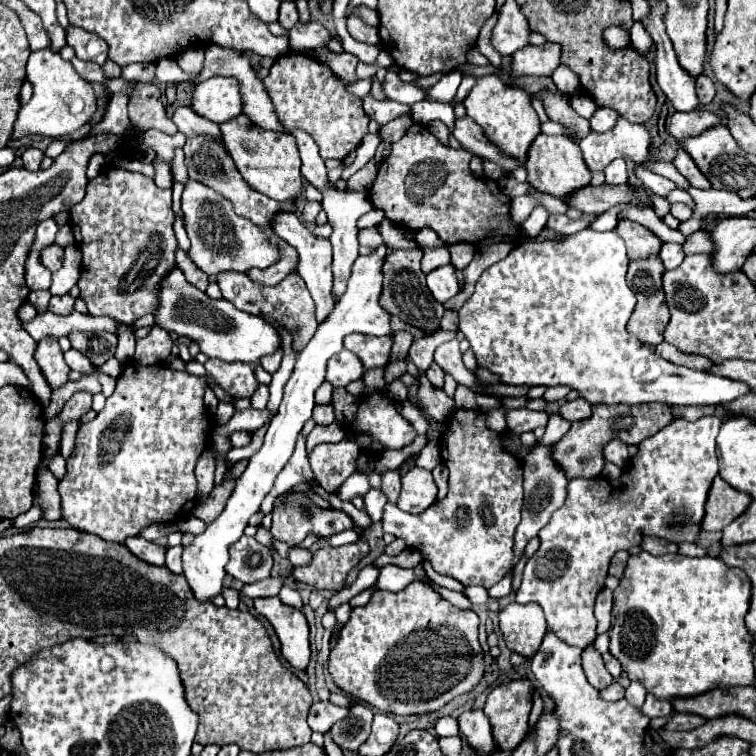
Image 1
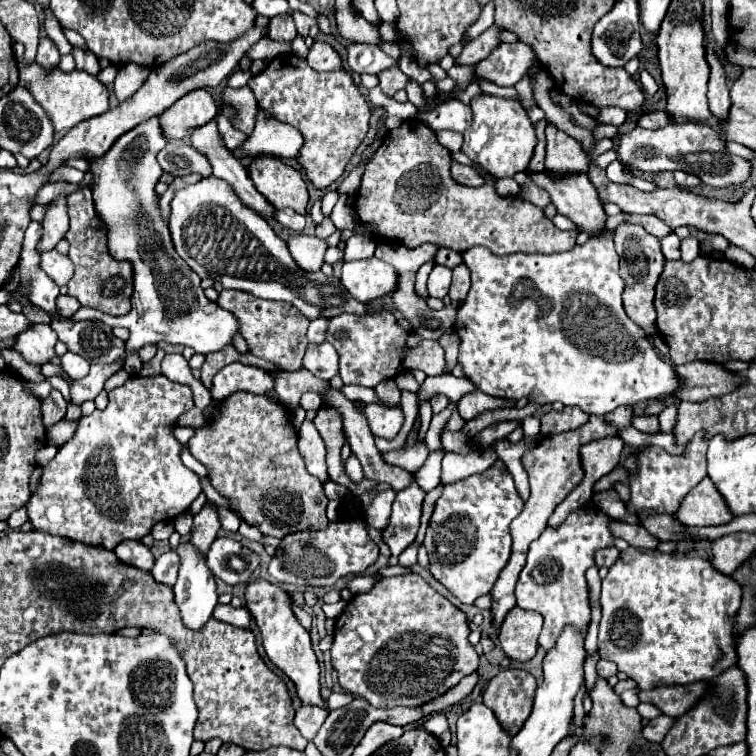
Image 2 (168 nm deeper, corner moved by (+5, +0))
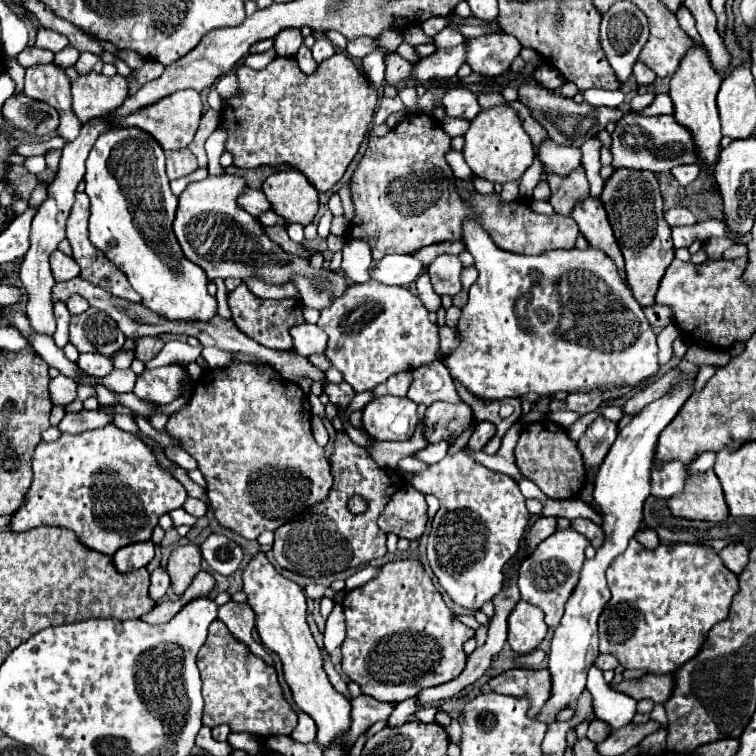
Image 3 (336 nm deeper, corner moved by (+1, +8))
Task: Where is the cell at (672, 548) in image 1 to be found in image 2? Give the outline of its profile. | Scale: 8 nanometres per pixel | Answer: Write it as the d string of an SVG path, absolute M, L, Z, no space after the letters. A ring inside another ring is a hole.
M611 519L609 529L615 537L625 539L631 547L645 547L645 549L655 549L659 545L659 541L655 541L653 535L649 535L641 525L629 525L629 523L621 523Z

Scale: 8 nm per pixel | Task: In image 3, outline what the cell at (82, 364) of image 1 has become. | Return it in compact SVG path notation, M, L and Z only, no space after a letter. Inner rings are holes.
M81 353L77 365L89 373L89 375L97 375L97 377L105 377L113 371L113 363L109 357L99 355L99 353Z

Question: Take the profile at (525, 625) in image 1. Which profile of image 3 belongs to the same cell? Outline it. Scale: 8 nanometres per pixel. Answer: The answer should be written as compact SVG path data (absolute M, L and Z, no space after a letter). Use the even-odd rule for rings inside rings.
M519 601L509 615L507 643L519 655L527 655L537 649L547 633L543 611L527 601Z

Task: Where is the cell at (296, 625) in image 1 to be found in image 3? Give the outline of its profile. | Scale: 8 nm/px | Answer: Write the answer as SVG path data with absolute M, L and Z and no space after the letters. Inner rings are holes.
M259 553L243 571L243 591L247 593L247 603L255 611L255 629L263 645L269 651L275 651L283 663L283 675L287 685L291 687L293 701L301 711L313 717L313 721L317 723L317 743L321 747L327 747L331 739L339 735L339 731L347 731L351 705L327 679L319 647L307 625L307 605L303 589L291 579L279 575L269 559Z

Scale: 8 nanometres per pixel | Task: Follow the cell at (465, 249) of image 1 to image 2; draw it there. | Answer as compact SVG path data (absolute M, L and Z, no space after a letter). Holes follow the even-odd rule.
M463 263L463 265L453 269L453 283L451 283L451 289L449 289L449 297L451 297L453 307L459 307L463 303L463 299L467 297L469 287L471 287L469 271L467 271L467 265Z

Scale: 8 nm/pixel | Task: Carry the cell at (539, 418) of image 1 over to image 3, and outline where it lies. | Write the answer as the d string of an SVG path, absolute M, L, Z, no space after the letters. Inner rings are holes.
M481 421L481 423L477 423L477 427L475 427L475 431L473 431L473 435L471 435L471 439L469 439L469 447L471 449L481 449L491 437L493 437L493 423L489 423L489 421Z

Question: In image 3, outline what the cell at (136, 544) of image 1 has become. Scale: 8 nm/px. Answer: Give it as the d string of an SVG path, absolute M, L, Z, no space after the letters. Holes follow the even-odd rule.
M143 541L143 543L131 543L127 547L121 547L115 555L113 555L113 563L115 567L125 573L131 569L139 569L145 567L151 559L153 559L153 549L155 545L151 541Z

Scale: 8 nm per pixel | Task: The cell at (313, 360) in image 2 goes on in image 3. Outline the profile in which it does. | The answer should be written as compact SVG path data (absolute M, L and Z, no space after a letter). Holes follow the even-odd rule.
M303 323L299 327L291 329L291 335L295 339L295 351L299 355L309 357L309 355L323 355L327 349L327 333L323 333L317 325Z

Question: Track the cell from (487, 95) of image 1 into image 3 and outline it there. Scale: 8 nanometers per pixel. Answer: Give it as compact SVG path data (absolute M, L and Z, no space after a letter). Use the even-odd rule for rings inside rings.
M495 105L491 109L479 111L479 115L471 121L465 133L463 155L471 171L491 183L507 183L519 179L523 171L533 163L535 149L531 137L523 129L523 121L519 113L509 105Z

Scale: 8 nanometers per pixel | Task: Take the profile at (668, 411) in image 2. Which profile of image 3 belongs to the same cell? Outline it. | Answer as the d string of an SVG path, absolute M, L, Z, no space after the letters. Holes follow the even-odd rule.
M712 365L700 366L700 371L697 376L697 380L694 383L694 391L700 391L705 383L715 374L718 368Z

